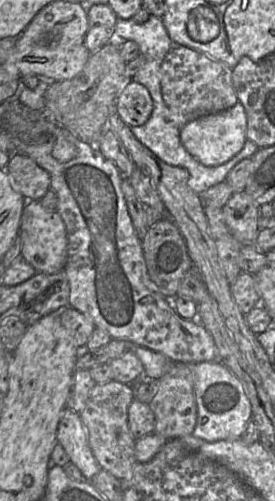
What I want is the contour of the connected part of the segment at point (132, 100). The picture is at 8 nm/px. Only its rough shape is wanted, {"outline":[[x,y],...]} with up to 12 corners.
{"outline":[[129,81],[116,110],[130,127],[153,111],[149,90]]}

